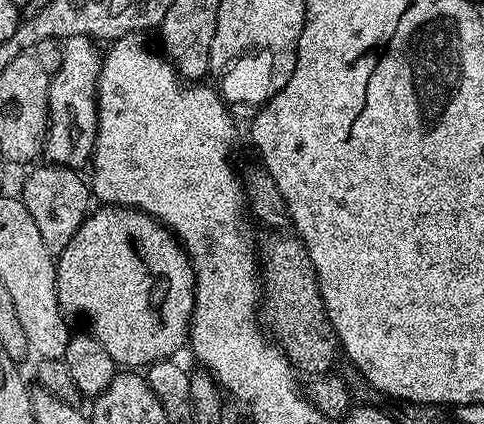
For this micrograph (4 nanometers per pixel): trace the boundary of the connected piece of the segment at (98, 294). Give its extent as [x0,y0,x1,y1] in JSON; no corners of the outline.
[56,206,196,370]

